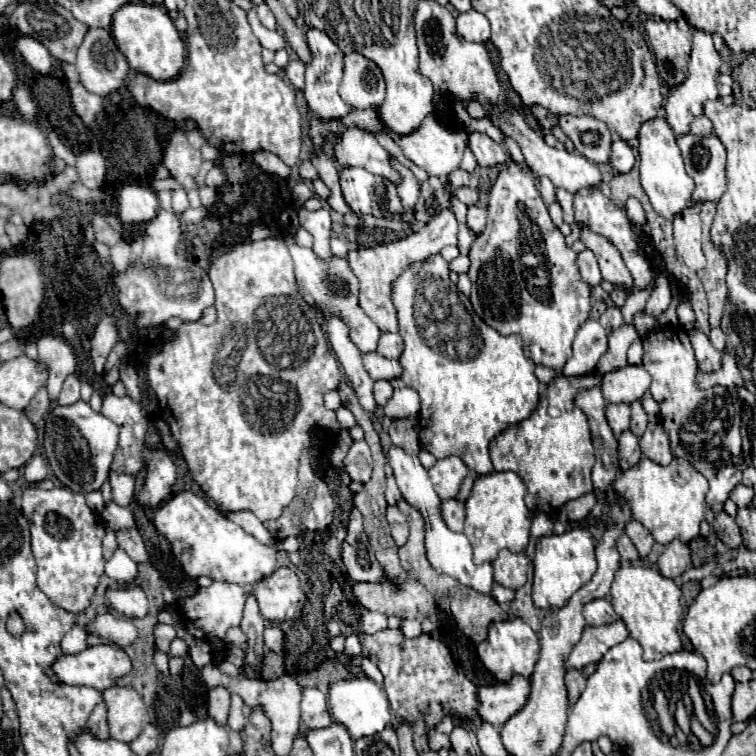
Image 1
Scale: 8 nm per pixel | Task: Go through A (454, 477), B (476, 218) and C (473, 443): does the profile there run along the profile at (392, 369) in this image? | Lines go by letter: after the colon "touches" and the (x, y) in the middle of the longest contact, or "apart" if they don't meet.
A: apart
B: apart
C: touches (400, 367)

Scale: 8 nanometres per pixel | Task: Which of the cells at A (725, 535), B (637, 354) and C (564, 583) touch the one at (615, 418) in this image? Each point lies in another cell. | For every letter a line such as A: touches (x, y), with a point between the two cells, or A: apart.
A: apart
B: apart
C: apart

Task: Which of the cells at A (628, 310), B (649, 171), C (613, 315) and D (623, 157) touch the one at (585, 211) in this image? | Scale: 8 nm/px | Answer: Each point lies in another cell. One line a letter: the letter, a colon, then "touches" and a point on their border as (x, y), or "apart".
A: touches (644, 286)
B: apart
C: apart
D: apart

